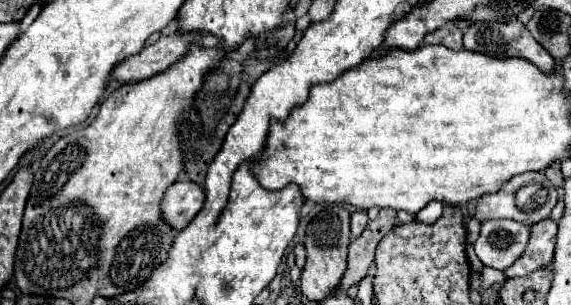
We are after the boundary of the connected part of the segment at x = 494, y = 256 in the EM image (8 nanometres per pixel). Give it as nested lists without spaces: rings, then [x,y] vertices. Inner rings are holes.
[[[485,220],[475,242],[477,258],[491,268],[507,270],[525,250],[529,226],[515,220]]]

